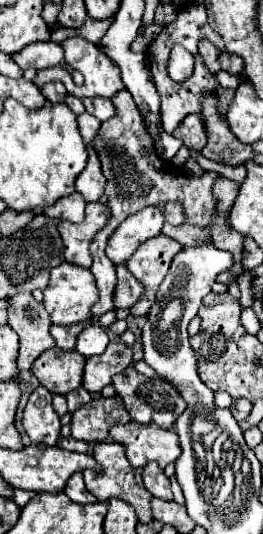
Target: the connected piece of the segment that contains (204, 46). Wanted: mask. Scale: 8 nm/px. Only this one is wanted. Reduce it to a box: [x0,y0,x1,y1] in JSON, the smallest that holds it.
[198,38,220,72]

